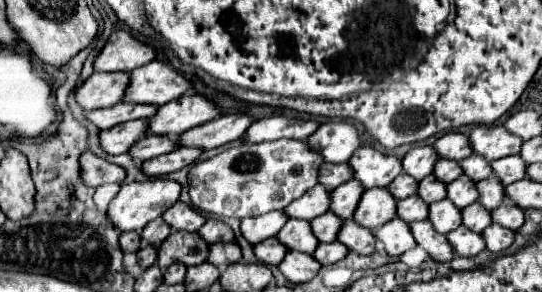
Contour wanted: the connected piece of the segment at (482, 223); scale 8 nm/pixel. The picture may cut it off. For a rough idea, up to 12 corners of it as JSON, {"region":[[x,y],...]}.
{"region":[[480,203],[462,209],[462,225],[482,233],[492,223]]}

